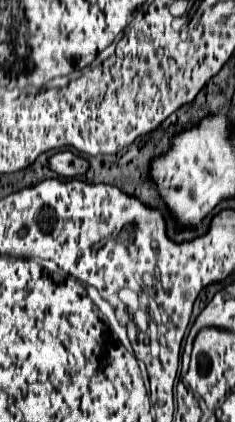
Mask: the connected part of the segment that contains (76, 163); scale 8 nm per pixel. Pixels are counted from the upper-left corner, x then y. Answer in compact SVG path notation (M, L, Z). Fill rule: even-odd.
M66 150L66 152L58 152L50 158L50 168L64 178L74 178L74 176L84 174L90 168L90 162L82 156L76 156Z

